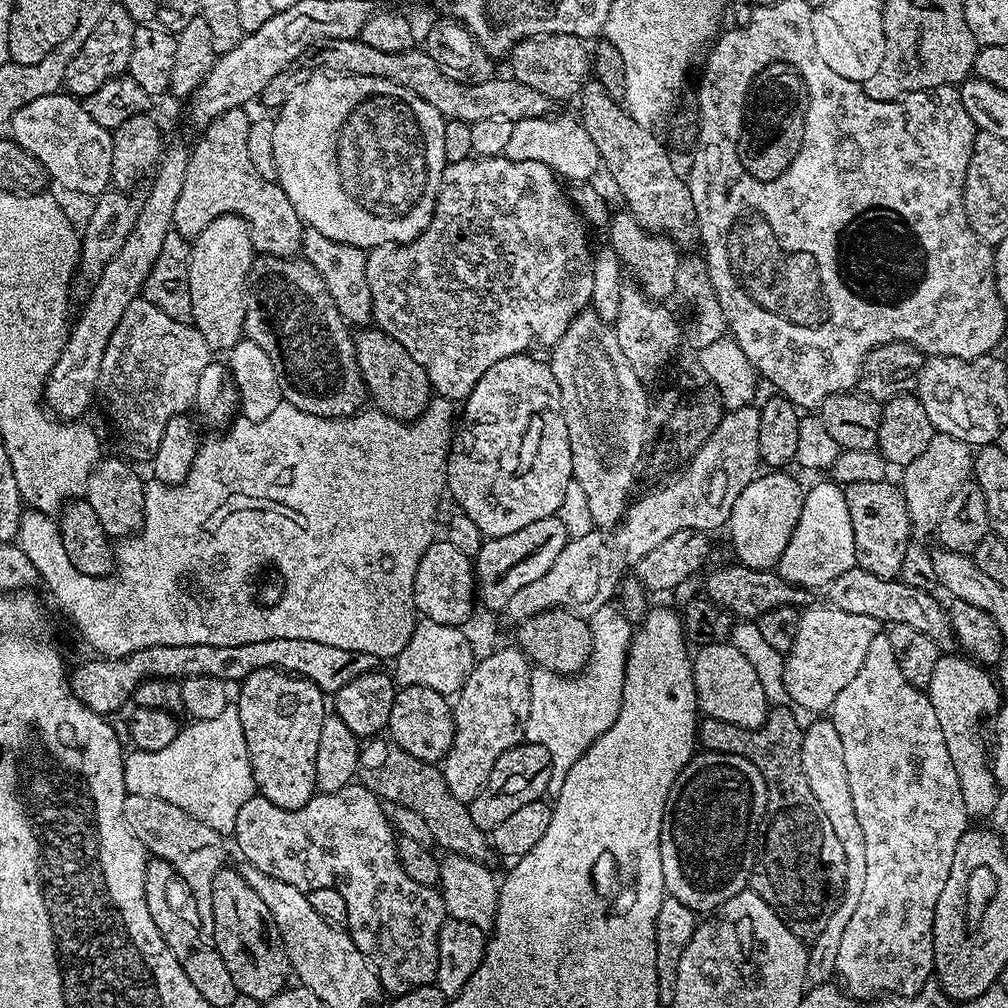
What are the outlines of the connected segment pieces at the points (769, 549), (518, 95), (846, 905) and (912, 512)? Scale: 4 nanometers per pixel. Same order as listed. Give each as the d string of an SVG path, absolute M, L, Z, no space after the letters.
M768 470L757 475L750 486L738 494L738 502L734 502L726 532L732 535L735 559L745 568L775 569L782 558L782 550L786 550L790 542L790 534L794 534L798 514L802 514L805 489L788 474L784 470Z
M330 38L320 40L317 44L310 44L286 66L279 74L274 74L270 82L266 82L266 90L259 94L259 103L264 103L271 110L278 110L306 82L310 74L335 74L338 76L369 76L370 78L382 78L386 82L394 82L398 86L406 86L410 94L418 94L422 102L430 102L438 114L442 114L445 121L458 119L459 122L473 124L483 120L510 120L518 121L526 118L538 118L548 116L551 108L554 108L554 101L546 94L534 90L531 86L524 86L522 82L511 78L499 80L493 78L486 82L469 84L463 80L446 78L442 70L422 50L411 52L399 52L390 54L387 50L378 50L362 42L359 38Z
M831 718L813 720L816 721L804 728L802 768L806 774L806 782L810 782L810 790L814 790L814 798L818 798L818 806L822 806L822 810L827 812L834 826L834 834L838 834L838 842L842 842L842 850L846 854L844 894L840 897L834 914L830 914L822 934L818 934L818 938L811 941L808 948L808 980L813 985L818 985L829 983L836 976L842 933L846 931L846 925L858 907L862 886L866 883L866 838L862 826L858 824L858 814L854 814L854 798L850 798L850 778L846 778L846 757L842 751L842 737L839 736Z
M933 435L930 446L914 462L903 465L904 484L902 491L908 507L908 516L912 519L913 529L928 532L937 527L944 518L944 508L961 484L969 479L972 471L973 449L958 438Z

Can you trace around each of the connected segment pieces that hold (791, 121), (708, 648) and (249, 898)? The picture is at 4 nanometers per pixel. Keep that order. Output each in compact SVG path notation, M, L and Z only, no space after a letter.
M771 64L752 79L744 110L744 125L736 143L738 162L759 180L773 180L794 162L804 133L804 79L789 64Z
M731 642L706 644L695 653L692 673L696 682L696 703L709 720L730 722L739 728L763 728L770 711L770 701L750 661Z
M228 867L219 868L212 883L210 911L217 936L214 943L222 962L226 962L226 970L230 970L230 978L234 978L237 993L263 1002L283 992L289 983L288 952L266 902L244 881L243 871Z

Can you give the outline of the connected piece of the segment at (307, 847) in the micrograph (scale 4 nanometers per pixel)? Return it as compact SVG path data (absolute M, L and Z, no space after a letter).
M353 782L347 784L342 790L313 794L310 802L306 802L306 806L302 806L301 808L274 806L274 802L270 802L266 797L253 794L242 805L242 810L238 810L238 816L234 822L234 830L231 835L236 839L237 850L248 859L246 861L247 867L256 868L262 874L273 876L282 882L290 882L290 886L294 886L298 891L305 894L310 890L322 890L323 888L333 888L334 890L338 890L338 894L342 894L342 902L346 902L346 914L348 915L346 931L351 936L352 941L358 946L361 954L367 956L369 964L376 971L376 977L380 979L381 989L387 995L389 992L389 997L395 998L401 996L418 986L426 986L435 981L436 971L438 970L438 934L440 933L440 927L443 926L446 919L444 898L435 887L414 882L414 878L410 878L410 874L406 874L406 870L402 870L400 859L396 853L398 836L392 827L391 820L388 819L385 805L382 803L380 797L374 795L365 784Z

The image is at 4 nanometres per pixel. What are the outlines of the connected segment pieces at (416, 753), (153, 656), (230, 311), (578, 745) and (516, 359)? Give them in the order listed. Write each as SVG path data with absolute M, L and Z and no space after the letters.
M410 685L401 687L394 698L394 706L390 710L390 722L386 729L390 740L406 750L407 754L412 754L414 758L422 759L426 763L436 764L443 761L444 755L452 749L454 742L454 730L456 723L452 717L454 708L450 703L449 697L437 690L432 690L427 686Z
M270 638L266 642L246 642L242 646L206 646L205 644L155 644L149 648L143 648L123 658L92 658L85 664L80 664L71 669L68 684L72 693L90 710L94 710L100 716L111 717L111 712L116 712L125 703L132 699L134 691L143 680L183 680L188 676L206 676L218 678L225 682L239 682L246 679L254 670L263 668L278 668L281 672L289 672L292 676L301 676L314 686L321 688L326 694L335 694L346 686L346 682L354 682L367 672L375 672L378 668L377 657L370 654L362 654L354 650L338 650L338 646L326 646L326 642L310 642L310 638Z
M216 216L206 230L202 230L190 244L190 306L192 307L192 324L206 338L209 348L213 350L230 350L244 336L244 289L252 269L254 249L250 242L250 230L241 216Z
M615 603L602 606L590 618L592 653L586 667L574 676L560 676L545 668L533 667L530 678L530 710L525 720L527 743L541 744L552 759L549 793L562 790L566 774L580 755L618 718L624 693L624 667L634 624Z
M521 354L502 358L502 362L494 362L482 378L478 378L478 386L474 386L472 393L468 395L467 400L463 401L464 408L464 432L465 436L460 434L453 435L452 442L448 450L448 462L444 466L446 477L447 495L452 495L452 500L457 509L466 514L478 526L478 530L484 538L495 538L514 534L514 530L522 530L522 526L530 526L530 522L538 522L542 518L550 518L559 513L562 506L562 497L566 495L566 486L572 478L572 459L570 458L570 438L566 430L566 418L562 414L562 398L560 397L560 387L552 373L551 363L535 360L535 355Z

